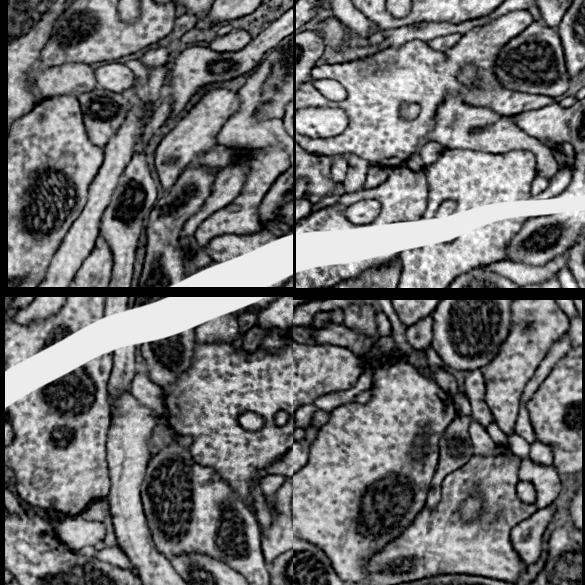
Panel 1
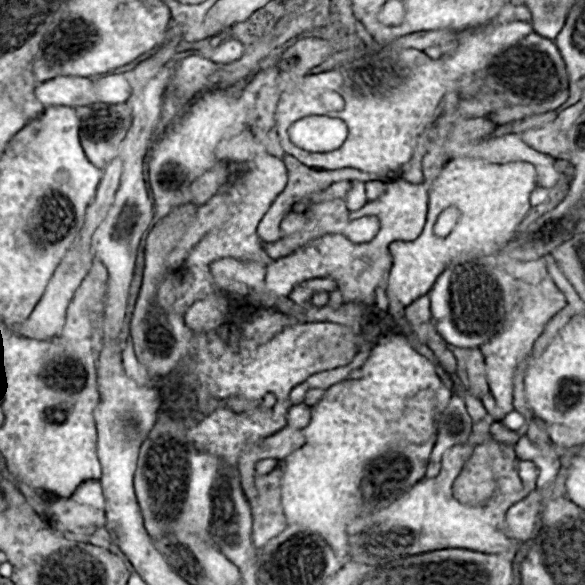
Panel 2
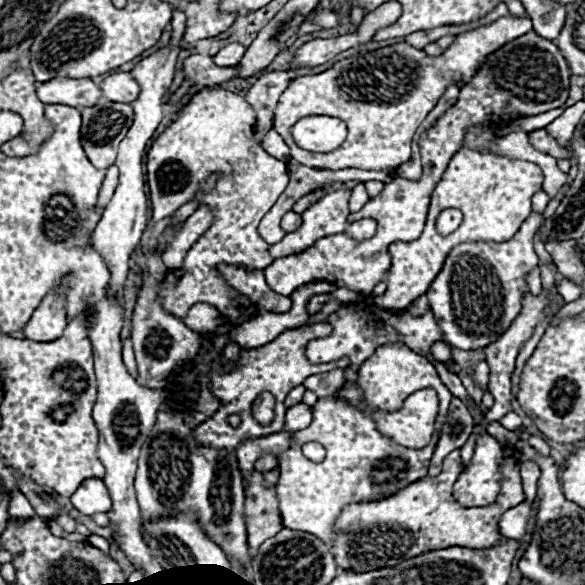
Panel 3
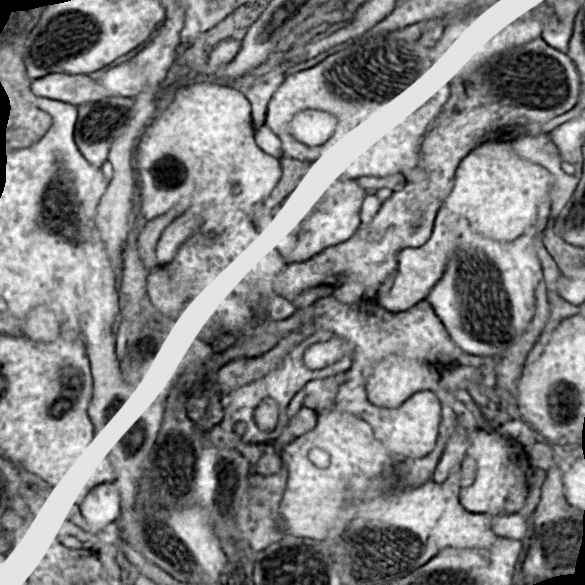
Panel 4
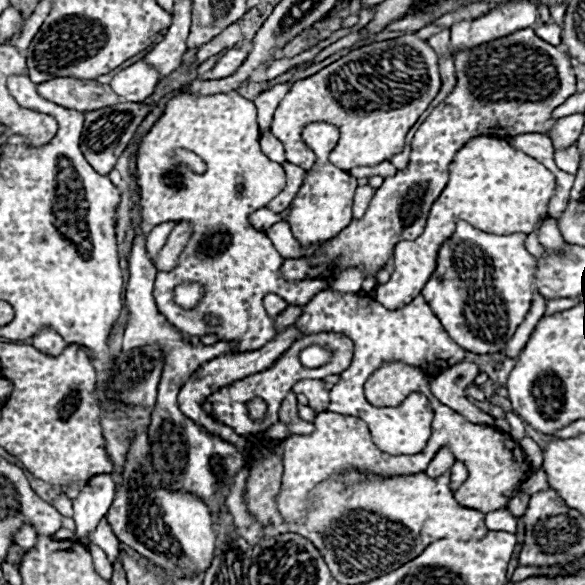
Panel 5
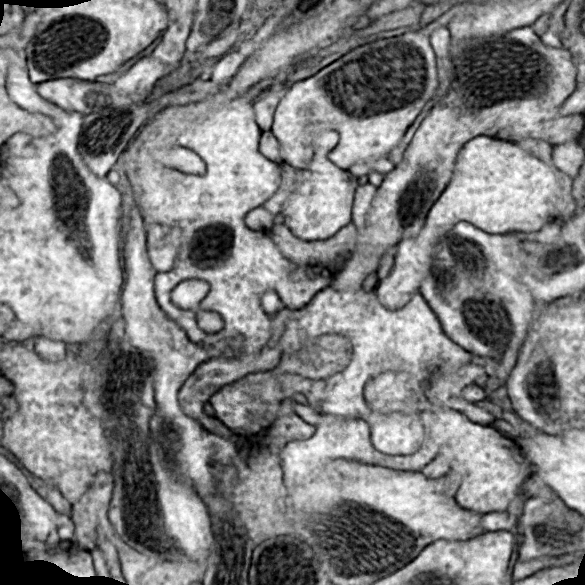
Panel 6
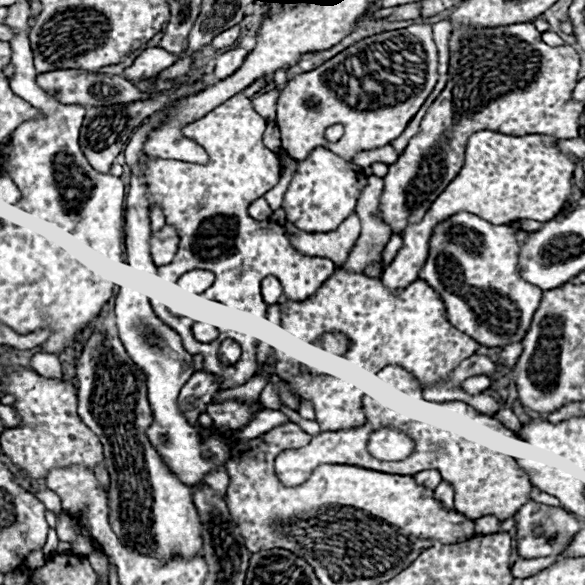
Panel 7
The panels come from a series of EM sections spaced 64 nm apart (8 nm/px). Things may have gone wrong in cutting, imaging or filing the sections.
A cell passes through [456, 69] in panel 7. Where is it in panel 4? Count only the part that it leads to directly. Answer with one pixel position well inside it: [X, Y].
[512, 97]

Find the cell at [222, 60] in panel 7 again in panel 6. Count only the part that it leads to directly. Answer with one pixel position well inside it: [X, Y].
[229, 68]

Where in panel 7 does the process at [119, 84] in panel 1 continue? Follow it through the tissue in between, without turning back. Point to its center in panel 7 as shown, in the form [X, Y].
[149, 64]

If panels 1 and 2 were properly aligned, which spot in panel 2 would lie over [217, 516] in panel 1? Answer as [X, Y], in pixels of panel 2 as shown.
[210, 506]

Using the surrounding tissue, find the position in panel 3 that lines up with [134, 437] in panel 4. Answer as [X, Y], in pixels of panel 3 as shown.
[127, 431]

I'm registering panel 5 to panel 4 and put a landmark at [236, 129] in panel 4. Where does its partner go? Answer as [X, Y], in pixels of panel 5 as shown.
[242, 134]

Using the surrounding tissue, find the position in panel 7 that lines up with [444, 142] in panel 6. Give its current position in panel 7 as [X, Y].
[447, 135]

